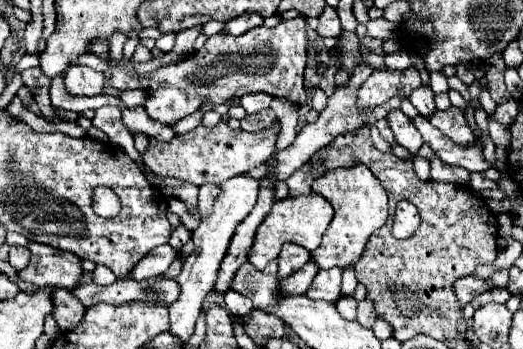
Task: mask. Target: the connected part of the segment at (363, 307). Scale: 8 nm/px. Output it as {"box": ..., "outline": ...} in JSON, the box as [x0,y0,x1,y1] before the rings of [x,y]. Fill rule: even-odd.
{"box":[357,297,377,329],"outline":[[[365,297],[365,299],[359,303],[359,307],[357,307],[357,321],[371,329],[371,327],[373,327],[373,323],[375,323],[375,317],[377,317],[377,313],[375,313],[373,301]]]}

